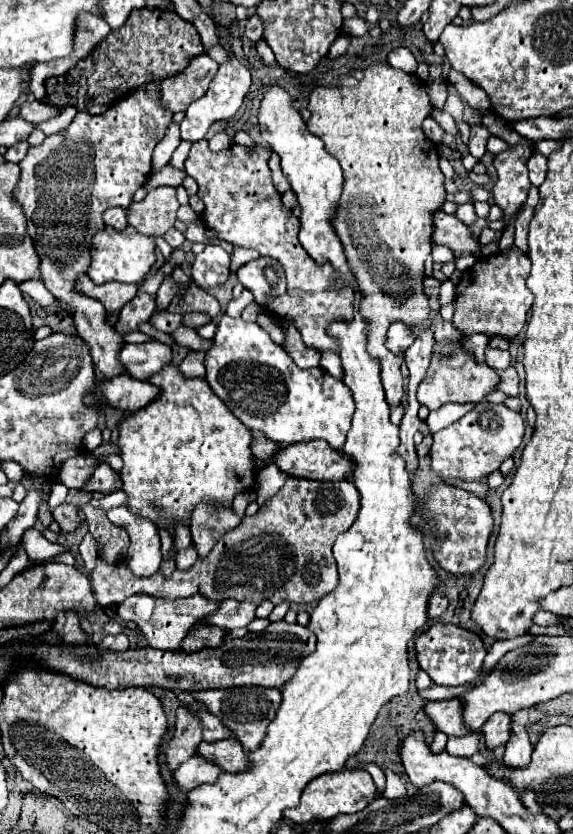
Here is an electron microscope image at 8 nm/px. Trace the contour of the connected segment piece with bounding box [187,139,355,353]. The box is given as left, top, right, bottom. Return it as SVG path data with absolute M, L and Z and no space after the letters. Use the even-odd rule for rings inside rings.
M201 139L193 143L187 157L187 175L195 177L199 185L199 197L205 199L205 225L215 229L221 239L241 245L247 249L255 249L261 255L275 257L287 275L287 293L269 299L265 303L267 313L281 319L291 319L301 339L307 347L317 351L333 351L339 353L337 341L327 333L329 323L333 321L351 321L353 319L353 301L355 291L349 285L337 283L337 275L331 263L319 265L311 255L301 247L297 235L301 229L299 219L293 215L289 207L283 205L281 195L273 187L271 169L267 165L271 151L257 145L255 149L245 149L241 145L233 145L227 151L213 153L208 141ZM229 173L237 173L237 179L231 181ZM239 189L243 193L243 203L239 205ZM277 223L285 223L277 229Z

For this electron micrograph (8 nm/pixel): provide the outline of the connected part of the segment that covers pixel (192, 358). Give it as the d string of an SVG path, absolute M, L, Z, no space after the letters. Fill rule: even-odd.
M191 351L187 353L187 357L181 363L181 373L187 379L195 379L195 377L203 377L205 375L205 367L203 367L203 355L205 351Z

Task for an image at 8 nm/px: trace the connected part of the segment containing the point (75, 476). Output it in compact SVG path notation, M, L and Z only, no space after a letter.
M83 453L83 455L77 455L73 459L67 459L59 471L59 479L65 487L81 487L85 481L89 481L89 477L93 475L97 467L97 461Z

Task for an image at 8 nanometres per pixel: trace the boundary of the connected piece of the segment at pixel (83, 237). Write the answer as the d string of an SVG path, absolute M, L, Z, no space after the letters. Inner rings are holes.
M149 83L139 87L139 91L135 91L127 99L121 99L101 115L89 115L85 111L79 111L65 131L45 137L45 141L37 147L29 147L25 161L19 163L21 181L15 189L15 199L23 205L23 211L27 215L27 231L41 259L41 281L59 303L71 307L71 317L75 321L77 333L89 343L93 363L107 379L123 373L121 363L117 363L117 351L121 351L121 343L125 341L107 321L107 311L101 303L97 303L97 299L77 295L77 291L73 291L73 279L77 279L77 275L87 275L91 263L91 239L105 229L101 215L109 207L129 207L129 203L133 203L135 191L143 187L147 175L151 173L153 147L165 137L165 131L171 123L173 113L161 103L159 83ZM85 161L93 167L91 197L85 197Z

